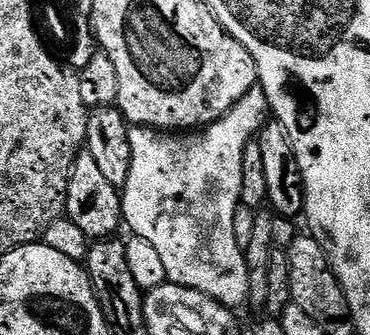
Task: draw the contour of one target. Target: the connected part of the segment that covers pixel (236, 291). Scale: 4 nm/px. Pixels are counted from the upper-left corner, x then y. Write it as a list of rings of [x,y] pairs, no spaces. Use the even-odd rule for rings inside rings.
[[[261,88],[250,89],[221,119],[217,119],[206,127],[198,131],[160,131],[150,127],[131,127],[129,128],[129,147],[131,148],[131,166],[129,167],[129,179],[125,187],[121,190],[123,198],[123,220],[126,228],[131,228],[149,248],[155,252],[155,257],[159,260],[159,265],[163,268],[163,273],[168,282],[172,285],[184,285],[190,289],[201,291],[209,295],[215,301],[220,301],[228,307],[235,305],[247,305],[249,298],[249,271],[245,263],[245,255],[237,243],[237,235],[233,235],[233,215],[240,207],[239,196],[241,195],[241,159],[245,157],[248,145],[252,144],[253,138],[259,130],[267,124],[269,120],[269,110],[267,107],[267,96]]]

